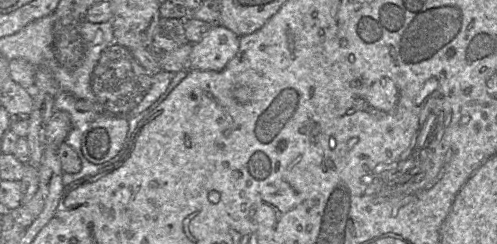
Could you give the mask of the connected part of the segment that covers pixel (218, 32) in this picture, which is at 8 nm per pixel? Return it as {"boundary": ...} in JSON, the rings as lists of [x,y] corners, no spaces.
{"boundary":[[[212,24],[201,40],[194,43],[189,69],[219,71],[235,56],[239,37],[220,24]]]}

